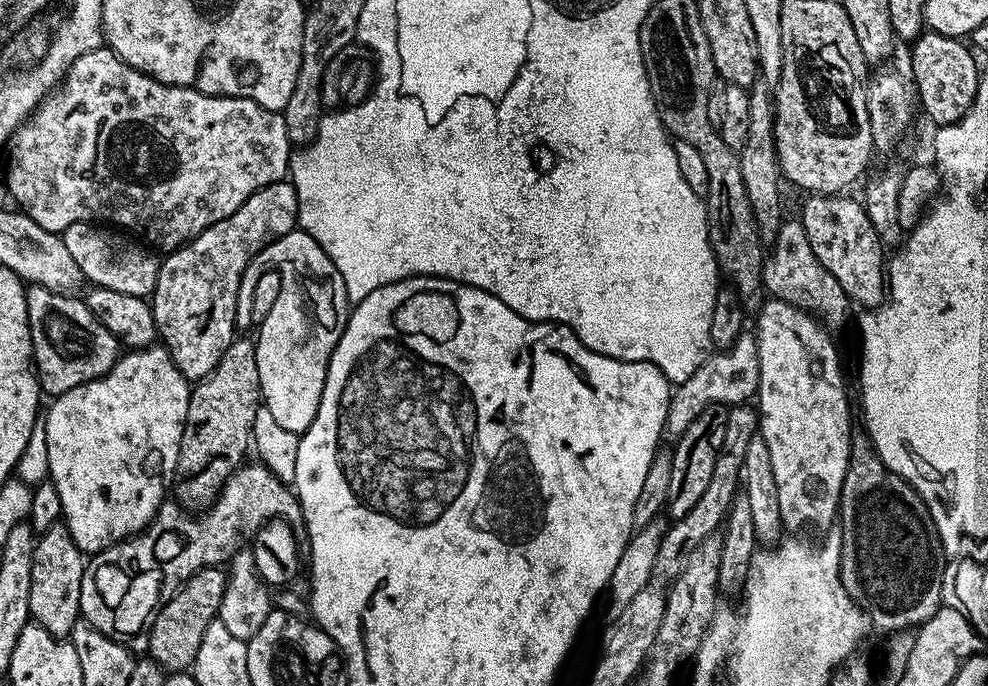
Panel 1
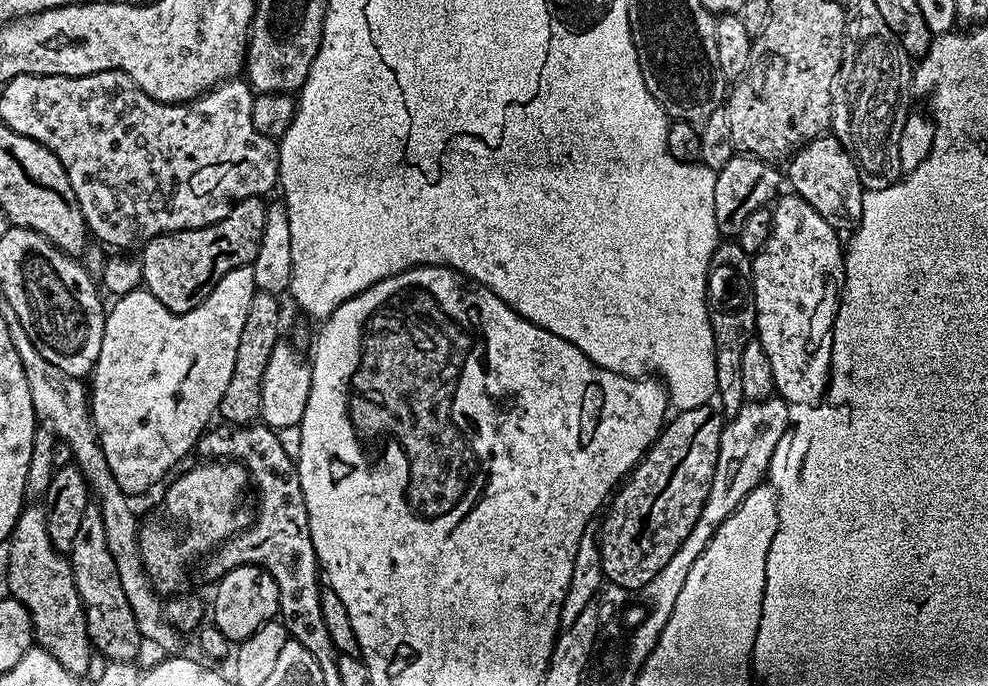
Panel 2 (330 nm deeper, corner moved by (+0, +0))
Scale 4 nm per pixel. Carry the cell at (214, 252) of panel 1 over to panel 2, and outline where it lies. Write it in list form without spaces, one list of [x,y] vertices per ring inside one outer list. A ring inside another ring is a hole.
[[[251,196],[240,200],[230,210],[230,214],[226,214],[226,218],[210,226],[187,228],[181,232],[166,232],[162,236],[156,236],[143,245],[144,256],[139,257],[143,287],[172,312],[194,310],[204,299],[210,297],[214,286],[218,286],[218,282],[222,282],[222,278],[226,278],[230,270],[251,265],[252,259],[258,254],[258,246],[262,246],[262,226],[266,226],[265,201],[261,197]]]

